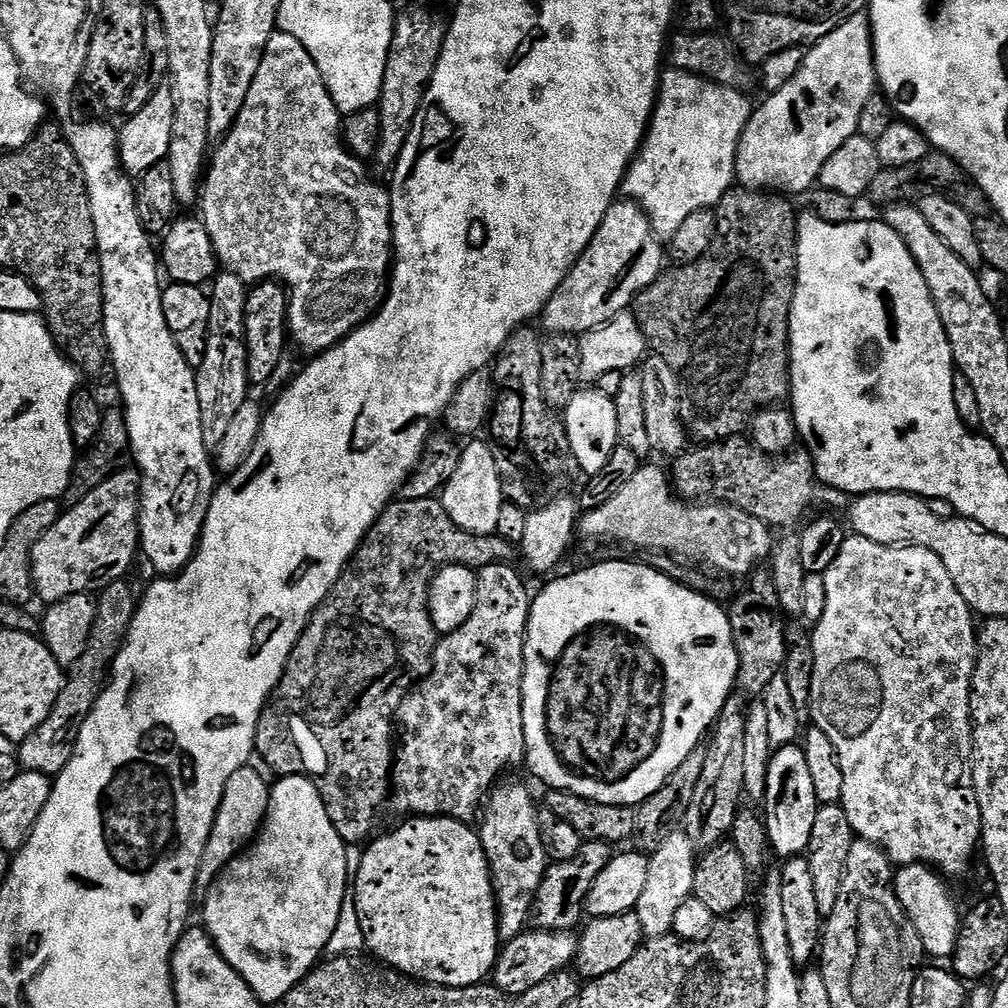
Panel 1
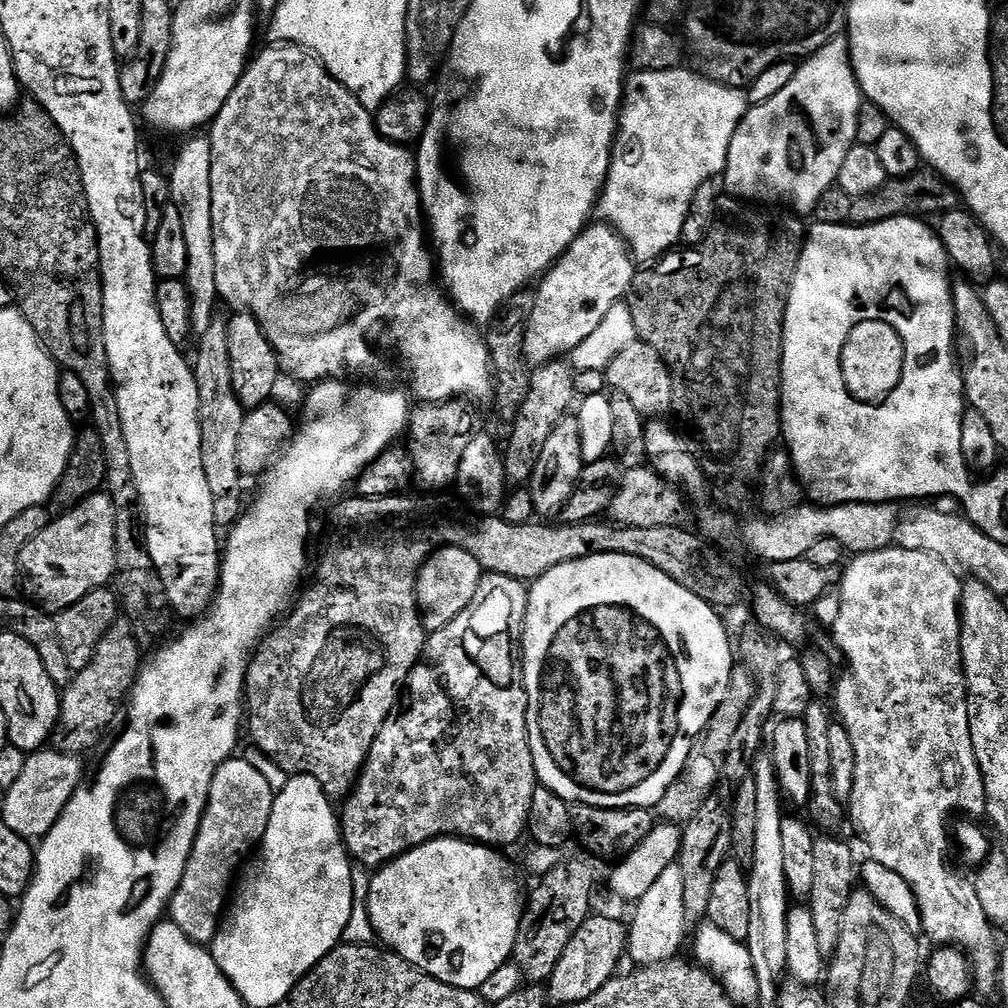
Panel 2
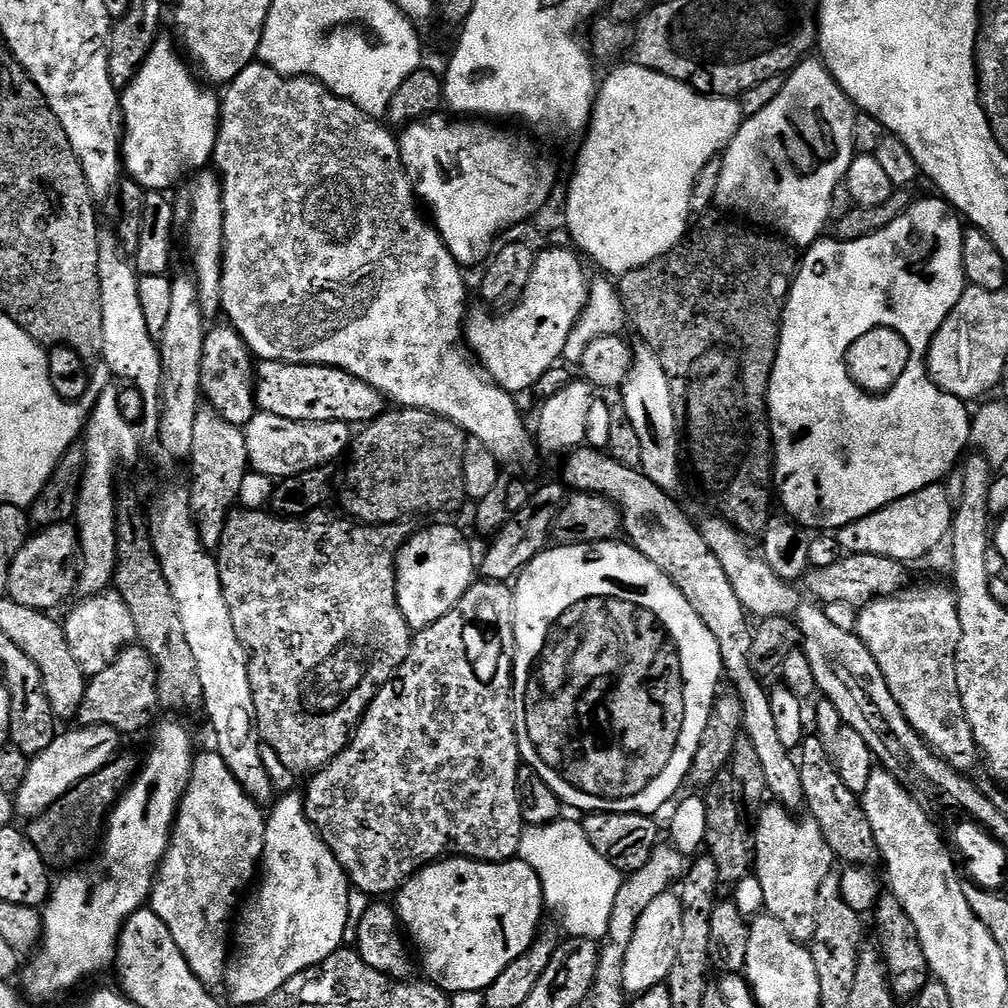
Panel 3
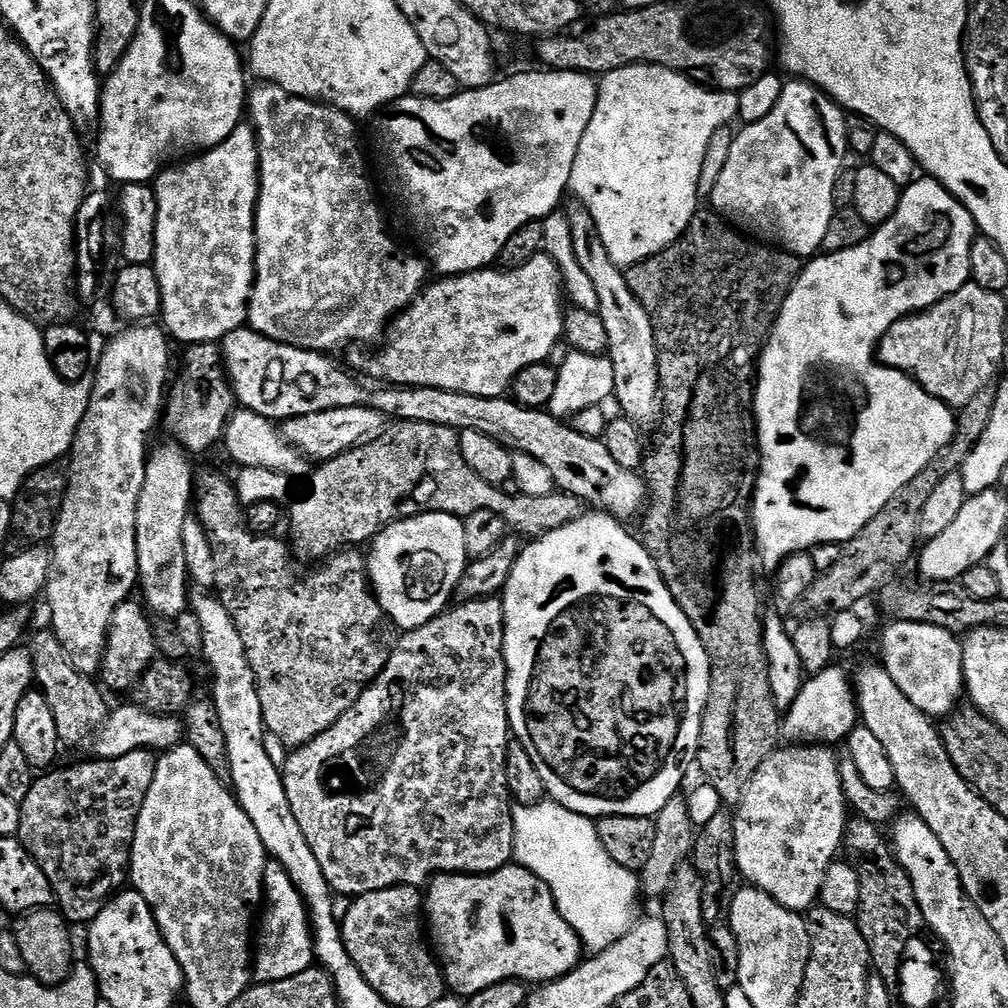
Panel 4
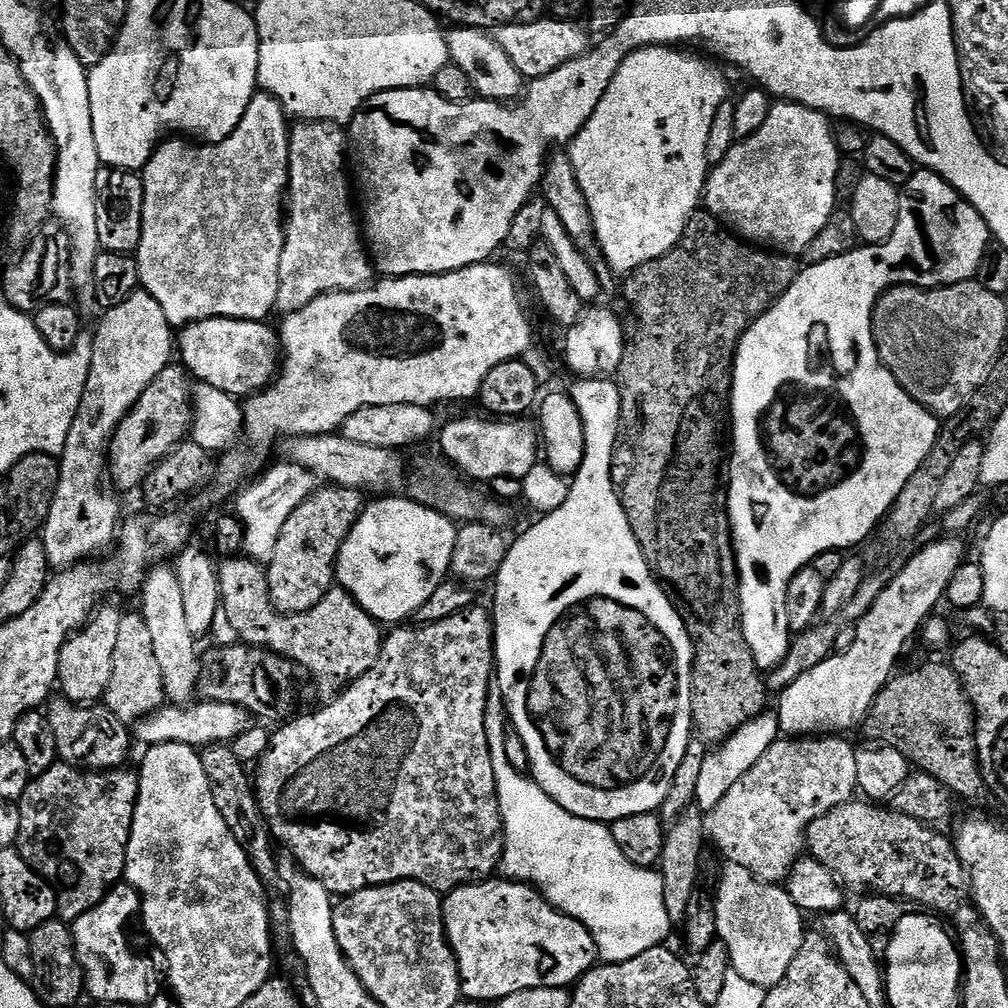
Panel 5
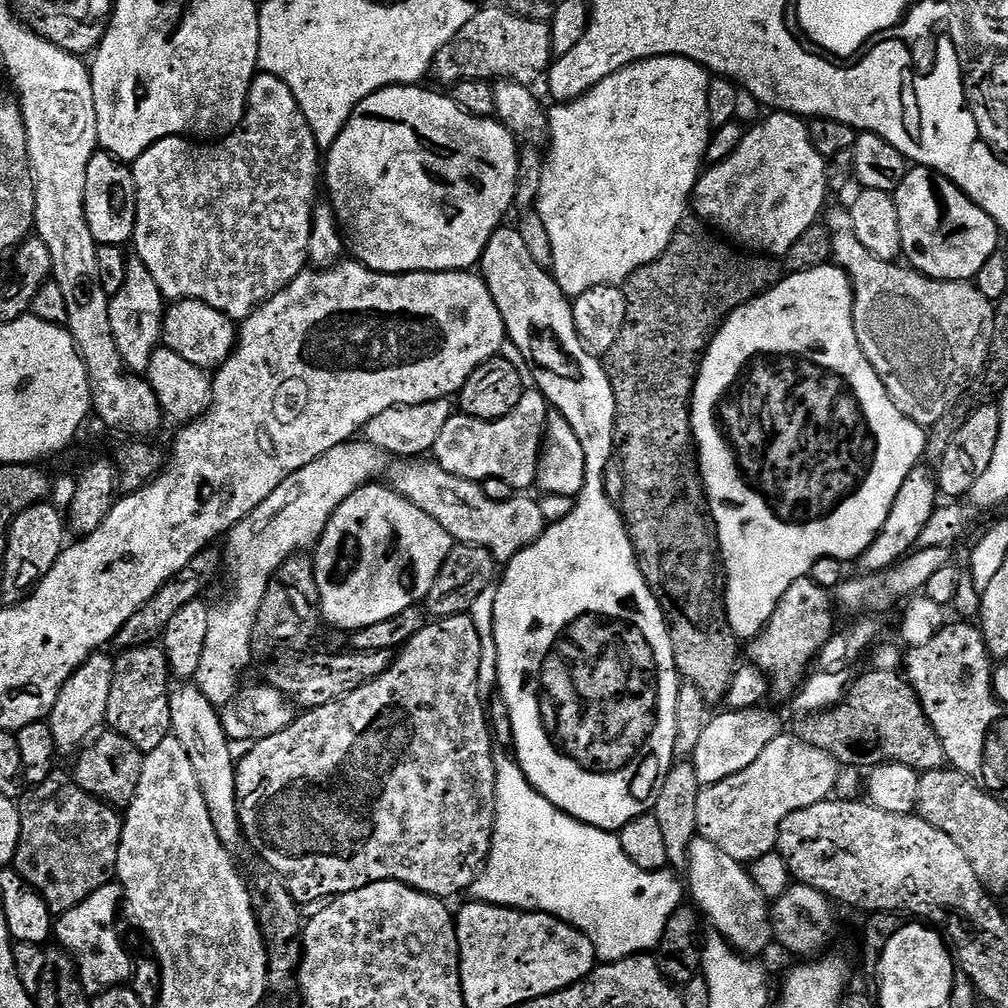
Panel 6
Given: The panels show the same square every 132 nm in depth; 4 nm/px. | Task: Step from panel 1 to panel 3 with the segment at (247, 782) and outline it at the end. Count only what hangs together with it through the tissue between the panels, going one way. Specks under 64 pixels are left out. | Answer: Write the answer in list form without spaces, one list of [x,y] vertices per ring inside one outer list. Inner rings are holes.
[[[209,750],[201,756],[199,753],[193,759],[192,774],[188,779],[187,788],[184,789],[184,797],[180,800],[180,809],[176,811],[172,837],[156,870],[150,907],[158,914],[158,918],[162,918],[162,922],[166,922],[190,970],[205,986],[223,985],[230,959],[230,937],[234,932],[234,921],[249,891],[248,883],[257,879],[258,865],[264,854],[265,823],[266,816],[261,805],[244,792],[244,787],[236,781],[234,774],[230,774],[219,752]]]

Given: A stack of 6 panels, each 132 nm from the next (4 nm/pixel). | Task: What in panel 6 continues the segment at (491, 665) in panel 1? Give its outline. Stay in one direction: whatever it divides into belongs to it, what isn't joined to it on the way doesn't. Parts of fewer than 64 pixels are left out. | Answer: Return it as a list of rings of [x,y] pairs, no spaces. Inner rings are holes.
[[[471,615],[462,616],[445,616],[430,622],[421,632],[414,634],[414,638],[410,638],[410,642],[405,644],[403,648],[395,653],[390,670],[386,670],[386,674],[382,674],[374,682],[370,682],[366,686],[362,686],[358,690],[354,690],[345,696],[343,700],[336,700],[332,704],[327,704],[321,708],[313,708],[305,711],[303,714],[297,715],[293,719],[291,726],[286,730],[282,730],[278,734],[270,734],[270,738],[265,740],[257,740],[251,745],[252,748],[243,757],[239,757],[236,766],[236,797],[238,798],[238,814],[240,815],[240,828],[244,831],[244,839],[247,847],[253,848],[274,871],[281,884],[292,895],[293,899],[300,906],[312,904],[315,900],[319,902],[327,901],[329,898],[338,897],[346,894],[348,891],[358,890],[360,887],[366,887],[367,884],[376,882],[386,882],[387,880],[397,880],[398,883],[408,884],[418,891],[422,891],[427,895],[441,898],[449,898],[455,892],[467,893],[471,889],[472,884],[476,881],[480,874],[480,869],[484,866],[484,861],[488,858],[488,851],[492,849],[492,826],[496,819],[496,758],[494,755],[494,741],[492,733],[488,730],[488,718],[486,715],[485,701],[480,701],[482,689],[478,686],[478,658],[482,658],[482,632],[476,629],[476,624],[472,621]]]

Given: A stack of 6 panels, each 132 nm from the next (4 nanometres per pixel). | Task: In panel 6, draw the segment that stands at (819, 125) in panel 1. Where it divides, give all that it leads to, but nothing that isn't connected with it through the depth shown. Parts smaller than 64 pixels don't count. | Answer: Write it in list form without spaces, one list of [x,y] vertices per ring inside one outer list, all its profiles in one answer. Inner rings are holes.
[[[777,111],[768,115],[772,116],[745,131],[738,150],[734,150],[730,158],[711,165],[697,180],[694,212],[696,208],[695,215],[733,245],[752,254],[783,258],[790,246],[794,246],[794,242],[798,242],[798,238],[802,238],[802,234],[806,234],[806,230],[810,230],[810,226],[817,223],[825,211],[824,195],[830,192],[826,178],[828,165],[825,156],[814,150],[808,125],[801,117]]]

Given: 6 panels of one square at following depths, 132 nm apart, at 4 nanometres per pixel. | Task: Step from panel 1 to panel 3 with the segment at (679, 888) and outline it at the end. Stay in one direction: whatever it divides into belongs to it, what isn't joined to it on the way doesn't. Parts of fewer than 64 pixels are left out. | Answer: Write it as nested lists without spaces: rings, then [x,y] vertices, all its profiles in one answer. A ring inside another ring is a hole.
[[[669,891],[651,902],[646,912],[638,918],[637,928],[634,930],[633,941],[630,942],[629,953],[624,962],[625,987],[632,994],[648,992],[654,986],[667,981],[670,970],[674,966],[674,958],[678,958],[678,942],[682,942],[682,902],[675,891]]]

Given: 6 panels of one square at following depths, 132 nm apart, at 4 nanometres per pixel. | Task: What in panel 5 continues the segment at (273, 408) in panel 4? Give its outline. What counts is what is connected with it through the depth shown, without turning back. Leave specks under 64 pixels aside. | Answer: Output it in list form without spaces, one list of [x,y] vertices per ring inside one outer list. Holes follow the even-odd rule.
[[[216,318],[199,320],[179,329],[178,332],[178,360],[188,370],[193,381],[209,384],[217,390],[235,398],[247,398],[263,392],[278,375],[282,363],[280,351],[280,337],[275,327],[263,320],[231,320],[230,318]]]

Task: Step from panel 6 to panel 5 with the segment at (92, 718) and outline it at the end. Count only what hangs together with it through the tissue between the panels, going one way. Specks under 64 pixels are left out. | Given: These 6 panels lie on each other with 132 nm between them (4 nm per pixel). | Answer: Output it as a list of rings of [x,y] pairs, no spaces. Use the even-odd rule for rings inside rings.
[[[103,608],[62,646],[58,688],[66,699],[77,706],[92,706],[103,701],[106,686],[110,686],[110,674],[114,671],[114,650],[118,643],[118,626],[122,612],[121,609]]]

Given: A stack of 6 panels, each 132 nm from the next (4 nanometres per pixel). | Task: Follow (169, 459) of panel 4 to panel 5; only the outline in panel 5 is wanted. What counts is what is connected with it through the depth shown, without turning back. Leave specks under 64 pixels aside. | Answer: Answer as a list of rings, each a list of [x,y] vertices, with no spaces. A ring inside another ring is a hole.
[[[153,567],[144,578],[142,593],[144,592],[144,608],[142,615],[147,628],[154,641],[154,654],[158,657],[158,666],[162,670],[162,682],[164,683],[164,695],[173,705],[188,706],[197,699],[200,686],[200,662],[201,649],[196,649],[198,637],[190,630],[190,622],[186,622],[185,603],[182,602],[182,586],[178,584],[178,578],[171,567]]]

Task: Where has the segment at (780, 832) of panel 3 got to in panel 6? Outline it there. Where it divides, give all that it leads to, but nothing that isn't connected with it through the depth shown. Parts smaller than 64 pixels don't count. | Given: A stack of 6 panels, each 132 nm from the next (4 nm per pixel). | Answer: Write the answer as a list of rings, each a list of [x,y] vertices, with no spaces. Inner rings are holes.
[[[778,735],[774,742],[770,742],[770,746],[762,750],[762,754],[758,754],[758,758],[754,758],[754,762],[750,762],[750,766],[746,766],[746,770],[738,770],[738,774],[730,774],[730,778],[722,778],[722,782],[717,784],[701,787],[697,800],[697,833],[714,842],[718,850],[730,854],[730,858],[745,866],[751,865],[753,860],[762,858],[775,849],[778,830],[790,813],[806,806],[814,806],[835,793],[832,791],[840,780],[840,772],[841,765],[837,764],[833,756],[810,746],[805,740],[801,740],[799,735]]]

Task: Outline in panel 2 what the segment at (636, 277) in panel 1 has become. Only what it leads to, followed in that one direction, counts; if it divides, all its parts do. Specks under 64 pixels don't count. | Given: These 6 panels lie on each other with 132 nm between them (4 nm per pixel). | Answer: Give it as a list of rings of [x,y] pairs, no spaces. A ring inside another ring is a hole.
[[[589,223],[575,242],[562,253],[559,260],[544,273],[535,289],[534,314],[530,314],[530,322],[524,335],[524,356],[529,365],[545,364],[571,354],[601,324],[602,318],[606,318],[610,306],[621,303],[627,297],[628,287],[632,285],[637,271],[637,265],[623,238],[606,223]]]

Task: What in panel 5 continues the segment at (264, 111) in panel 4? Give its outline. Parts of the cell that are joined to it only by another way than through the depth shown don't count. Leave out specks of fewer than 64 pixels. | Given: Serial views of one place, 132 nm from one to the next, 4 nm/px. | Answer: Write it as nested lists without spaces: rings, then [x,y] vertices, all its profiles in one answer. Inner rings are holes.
[[[305,120],[291,125],[290,170],[288,171],[288,195],[286,197],[286,223],[284,249],[280,267],[280,285],[275,311],[280,314],[297,312],[312,300],[328,292],[357,292],[373,283],[374,265],[362,235],[362,224],[354,207],[354,188],[350,176],[344,173],[348,138],[345,129],[338,124]]]

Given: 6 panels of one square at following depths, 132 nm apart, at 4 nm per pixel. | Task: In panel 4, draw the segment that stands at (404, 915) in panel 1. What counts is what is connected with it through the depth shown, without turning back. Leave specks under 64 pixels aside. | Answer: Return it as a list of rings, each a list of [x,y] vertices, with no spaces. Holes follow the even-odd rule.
[[[515,862],[485,876],[435,877],[426,888],[426,924],[447,987],[461,998],[503,980],[543,986],[561,980],[582,960],[580,935],[562,918],[546,882]]]

